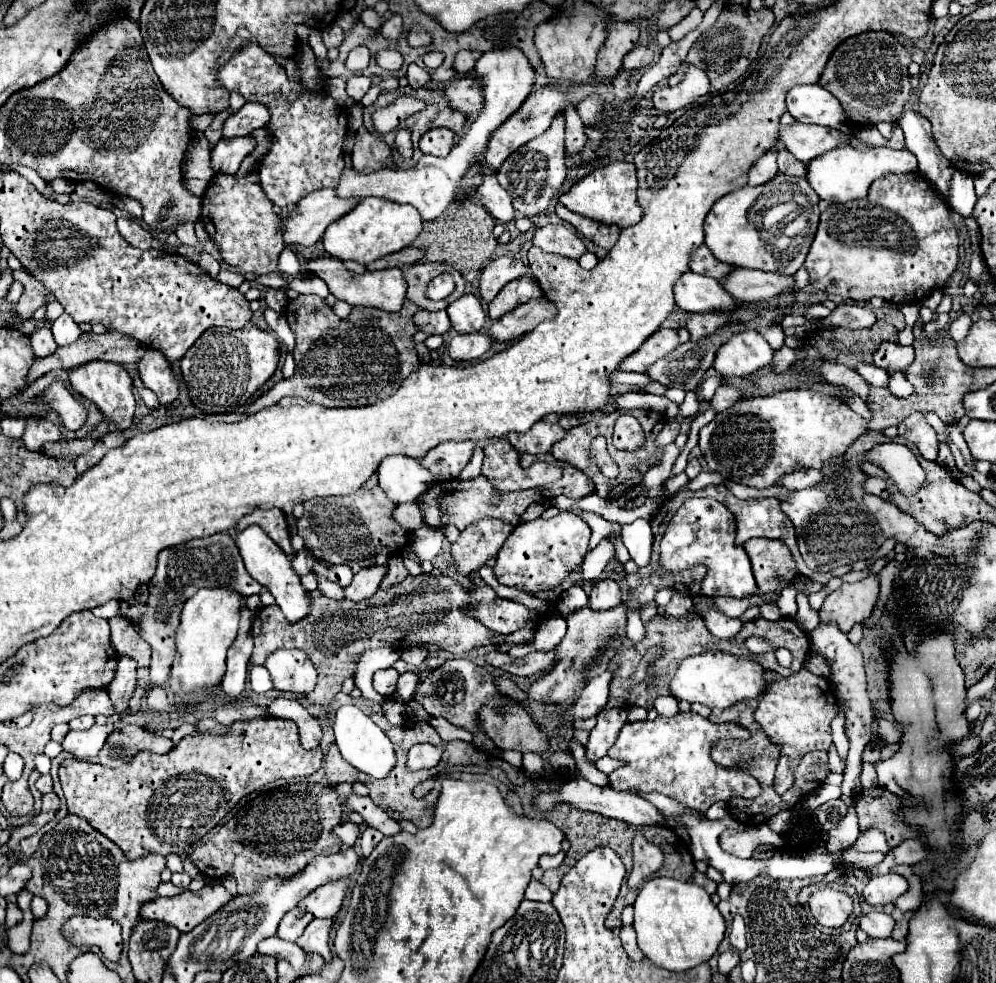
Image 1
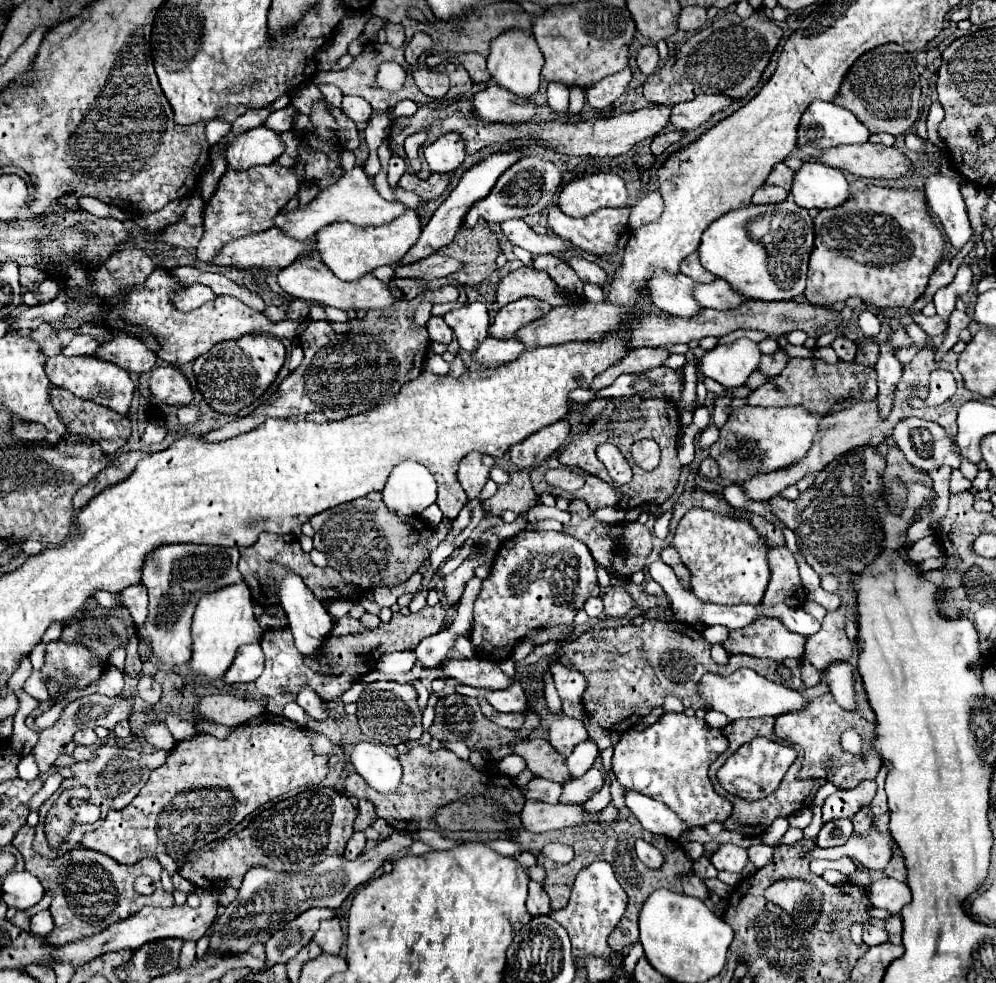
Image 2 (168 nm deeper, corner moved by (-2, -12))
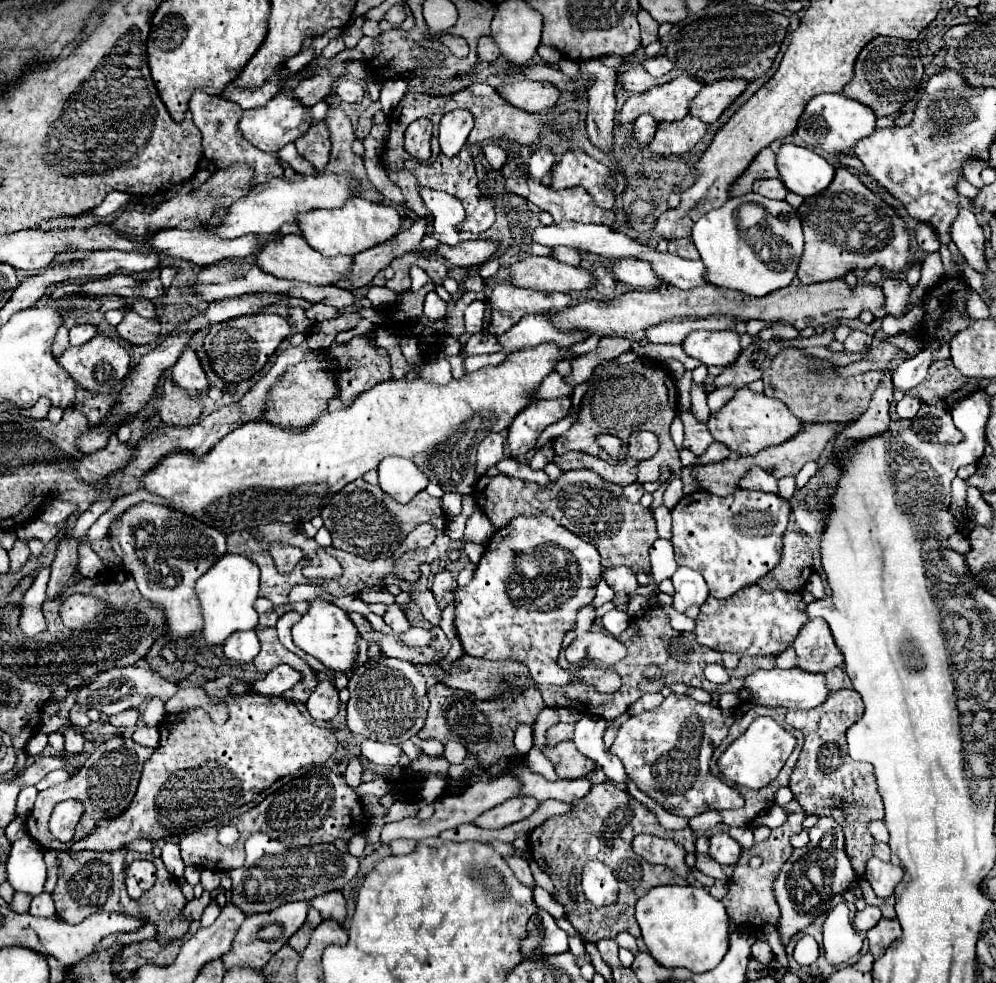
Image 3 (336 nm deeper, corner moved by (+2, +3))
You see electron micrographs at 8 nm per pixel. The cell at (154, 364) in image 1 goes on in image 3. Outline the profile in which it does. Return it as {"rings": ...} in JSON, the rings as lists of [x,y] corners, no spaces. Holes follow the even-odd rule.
{"rings":[[[185,349],[181,353],[177,363],[171,367],[171,377],[173,377],[173,383],[177,383],[179,387],[183,387],[191,393],[207,389],[207,377],[205,377],[193,349]]]}

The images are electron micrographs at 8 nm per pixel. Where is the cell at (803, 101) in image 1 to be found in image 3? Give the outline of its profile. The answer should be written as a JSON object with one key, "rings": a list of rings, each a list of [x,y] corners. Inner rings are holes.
{"rings":[[[819,93],[817,97],[813,97],[801,119],[797,125],[797,135],[801,137],[801,141],[805,141],[809,147],[819,149],[823,153],[851,153],[851,147],[861,139],[867,137],[869,133],[873,133],[875,129],[875,115],[869,107],[861,105],[859,101],[853,101],[845,95],[837,95],[837,93]]]}

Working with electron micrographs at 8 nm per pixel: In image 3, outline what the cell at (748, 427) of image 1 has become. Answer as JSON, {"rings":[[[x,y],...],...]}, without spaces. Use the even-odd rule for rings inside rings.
{"rings":[[[743,387],[733,395],[733,399],[721,411],[711,413],[707,427],[713,435],[713,439],[727,445],[733,453],[755,455],[767,447],[781,445],[783,441],[791,439],[793,435],[799,433],[803,423],[791,413],[791,409],[785,403],[781,403],[777,399],[769,399],[763,393],[755,393],[747,387]]]}

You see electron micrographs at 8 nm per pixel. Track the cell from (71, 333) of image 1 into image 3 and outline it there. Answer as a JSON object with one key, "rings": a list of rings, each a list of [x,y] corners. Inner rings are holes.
{"rings":[[[75,325],[69,329],[69,337],[71,337],[71,345],[81,345],[87,343],[89,339],[93,339],[97,335],[97,329],[93,325]]]}

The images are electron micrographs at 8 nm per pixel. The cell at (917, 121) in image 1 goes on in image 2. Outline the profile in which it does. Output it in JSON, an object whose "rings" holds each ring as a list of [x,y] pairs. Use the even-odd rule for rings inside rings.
{"rings":[[[943,174],[927,176],[925,194],[931,210],[939,216],[953,248],[961,250],[963,244],[971,238],[973,230],[967,218],[963,196],[959,192],[959,180],[947,178]]]}

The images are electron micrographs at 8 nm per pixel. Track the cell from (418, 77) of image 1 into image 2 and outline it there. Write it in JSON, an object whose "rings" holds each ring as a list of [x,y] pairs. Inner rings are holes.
{"rings":[[[401,100],[393,106],[393,116],[405,116],[405,114],[413,114],[417,110],[417,104],[411,102],[411,100]]]}

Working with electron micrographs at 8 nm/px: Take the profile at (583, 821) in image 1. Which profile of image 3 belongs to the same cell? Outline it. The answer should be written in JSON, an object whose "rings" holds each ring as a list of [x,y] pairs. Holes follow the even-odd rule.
{"rings":[[[601,783],[593,785],[593,789],[583,797],[575,801],[575,809],[567,815],[557,815],[547,819],[543,825],[535,827],[529,835],[529,849],[533,855],[533,861],[539,863],[547,875],[553,879],[555,885],[555,899],[569,909],[569,921],[571,925],[587,939],[599,941],[603,937],[613,937],[621,931],[631,933],[633,937],[639,937],[639,925],[635,921],[635,903],[639,897],[643,897],[651,887],[655,885],[685,885],[687,881],[679,877],[675,871],[671,871],[665,865],[651,865],[635,851],[631,849],[631,841],[639,833],[649,833],[661,839],[677,841],[685,847],[687,853],[695,853],[695,839],[697,835],[687,827],[681,831],[667,831],[659,825],[655,815],[639,803],[627,789],[615,787],[613,783]],[[589,859],[599,859],[609,865],[619,881],[619,899],[609,909],[589,909],[589,905],[581,905],[581,895],[573,897],[569,893],[569,877],[575,869],[581,869],[581,865]]]}

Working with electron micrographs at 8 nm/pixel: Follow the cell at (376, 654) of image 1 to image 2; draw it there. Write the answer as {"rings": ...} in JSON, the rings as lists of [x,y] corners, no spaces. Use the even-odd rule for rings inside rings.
{"rings":[[[411,650],[393,652],[387,656],[381,656],[379,670],[387,672],[387,674],[401,674],[401,672],[409,672],[415,662],[417,662],[417,656],[413,656]]]}

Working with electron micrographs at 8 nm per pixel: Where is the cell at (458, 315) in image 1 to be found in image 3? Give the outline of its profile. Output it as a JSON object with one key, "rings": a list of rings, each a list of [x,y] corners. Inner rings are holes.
{"rings":[[[475,299],[473,303],[467,305],[467,309],[465,309],[465,331],[467,333],[483,331],[483,311],[485,311],[485,303],[479,299]]]}

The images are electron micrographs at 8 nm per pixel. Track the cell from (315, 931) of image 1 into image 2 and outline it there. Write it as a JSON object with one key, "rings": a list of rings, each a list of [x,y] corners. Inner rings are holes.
{"rings":[[[331,918],[331,920],[323,920],[319,930],[315,932],[315,938],[313,938],[321,948],[323,952],[327,954],[339,954],[341,946],[343,946],[343,932],[341,932],[341,924],[337,918]]]}

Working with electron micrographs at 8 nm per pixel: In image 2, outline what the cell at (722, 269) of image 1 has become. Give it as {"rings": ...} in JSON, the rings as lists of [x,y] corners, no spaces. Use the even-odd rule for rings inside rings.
{"rings":[[[689,254],[683,262],[681,262],[681,268],[679,268],[685,276],[691,276],[695,282],[713,282],[713,274],[707,272],[701,262],[699,262],[699,256],[697,254]]]}

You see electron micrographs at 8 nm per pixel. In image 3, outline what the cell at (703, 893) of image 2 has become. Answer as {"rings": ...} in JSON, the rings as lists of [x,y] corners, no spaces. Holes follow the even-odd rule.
{"rings":[[[637,835],[633,839],[633,851],[649,863],[667,865],[685,879],[689,875],[689,867],[685,863],[685,849],[673,841],[657,839],[653,835]]]}

